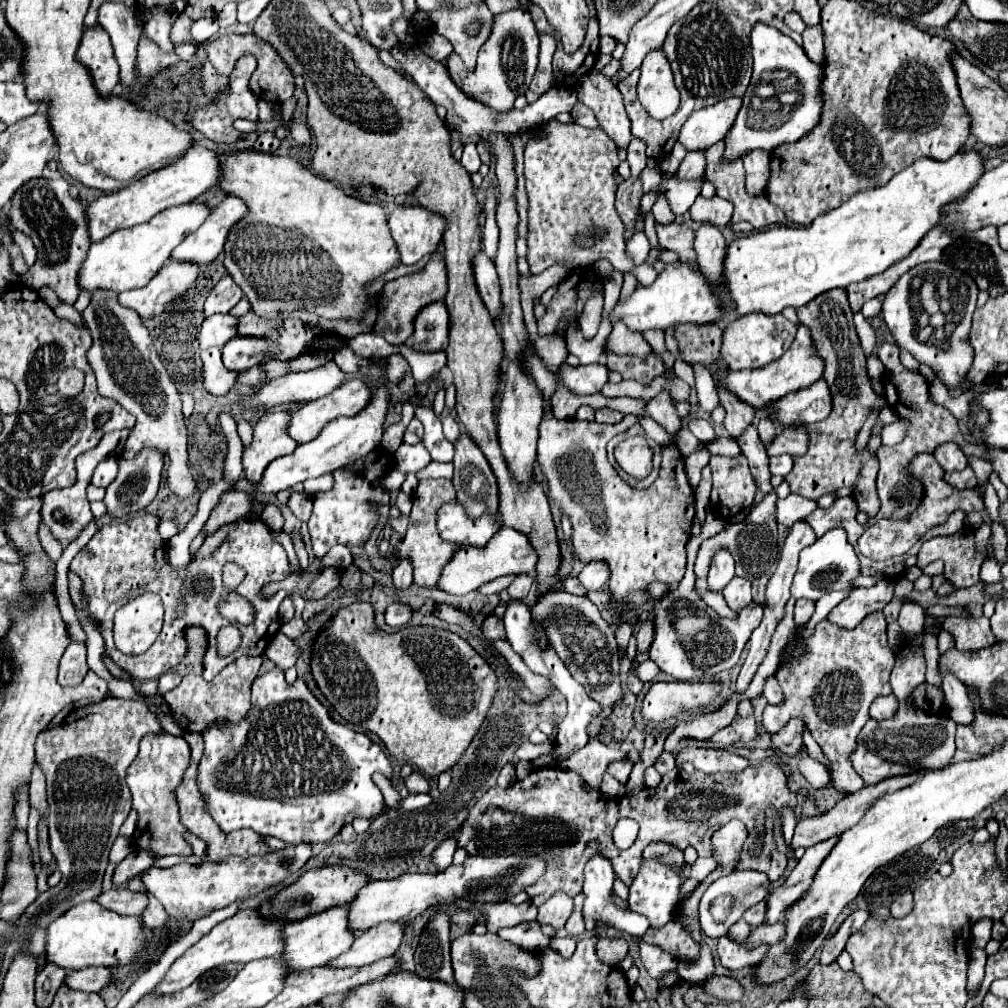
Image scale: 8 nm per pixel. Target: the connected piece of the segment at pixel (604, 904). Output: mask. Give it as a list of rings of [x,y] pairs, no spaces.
[[[596,852],[584,868],[584,920],[586,920],[586,930],[596,928],[596,920],[604,920],[612,924],[614,928],[620,928],[624,932],[640,934],[650,928],[648,920],[636,912],[624,912],[616,908],[610,902],[610,892],[612,892],[612,882],[614,882],[614,870],[612,864],[606,856]]]

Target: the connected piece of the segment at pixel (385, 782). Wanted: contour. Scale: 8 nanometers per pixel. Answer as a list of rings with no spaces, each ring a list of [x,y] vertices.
[[[374,773],[372,776],[375,784],[380,788],[386,805],[390,809],[396,809],[399,807],[402,797],[400,794],[393,788],[390,783],[390,780],[386,778],[381,773]]]

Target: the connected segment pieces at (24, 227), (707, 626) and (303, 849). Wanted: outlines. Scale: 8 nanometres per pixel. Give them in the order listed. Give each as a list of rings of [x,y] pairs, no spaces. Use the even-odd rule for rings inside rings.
[[[64,178],[28,180],[18,188],[18,192],[14,192],[10,200],[8,222],[16,230],[30,236],[38,250],[38,260],[22,276],[22,282],[30,284],[32,288],[50,286],[62,302],[74,304],[74,300],[80,294],[80,286],[78,286],[78,272],[82,268],[80,264],[84,264],[92,240],[88,234],[86,208],[78,198],[70,196],[70,184]]]
[[[692,564],[690,568],[686,570],[686,576],[684,580],[674,588],[674,590],[668,590],[662,598],[654,600],[654,606],[652,606],[652,622],[654,622],[654,640],[650,644],[650,660],[654,660],[658,664],[660,670],[664,670],[666,674],[670,674],[674,680],[698,680],[698,678],[708,678],[708,676],[714,676],[722,670],[728,670],[732,668],[738,658],[740,658],[740,652],[742,648],[746,646],[752,630],[760,624],[762,620],[762,606],[760,604],[750,604],[746,606],[736,620],[728,620],[728,618],[720,618],[700,596],[700,592],[696,590],[696,574],[692,570]],[[678,624],[684,624],[684,640],[682,636],[678,634]]]
[[[298,842],[288,844],[282,850],[268,852],[264,856],[230,856],[222,862],[202,862],[202,864],[176,864],[170,868],[148,868],[142,874],[142,882],[160,900],[160,904],[166,908],[166,912],[172,918],[186,918],[186,920],[198,920],[202,916],[208,916],[210,912],[218,908],[226,908],[232,902],[240,898],[252,898],[280,882],[284,882],[288,876],[298,872],[308,858],[312,856],[312,844],[310,842]]]

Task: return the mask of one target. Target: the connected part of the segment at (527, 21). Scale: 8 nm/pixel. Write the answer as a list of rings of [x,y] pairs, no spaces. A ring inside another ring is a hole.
[[[522,8],[508,10],[494,16],[492,32],[478,52],[478,64],[474,72],[470,72],[464,66],[464,62],[454,54],[446,58],[446,68],[452,82],[464,94],[482,102],[484,106],[492,108],[498,114],[504,114],[514,108],[514,100],[526,92],[534,76],[536,64],[538,64],[538,32],[534,28],[530,14]]]

